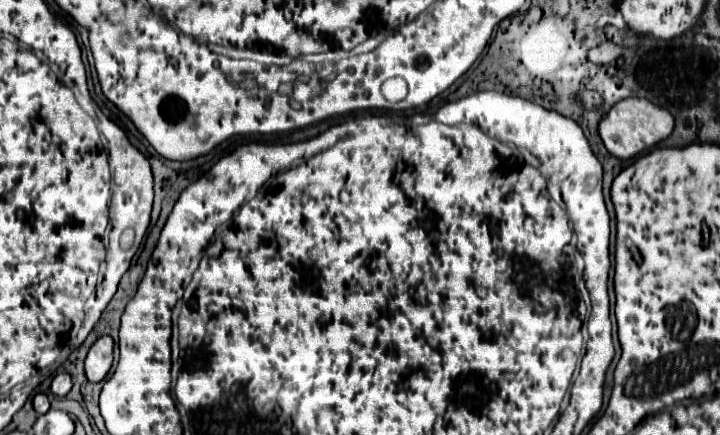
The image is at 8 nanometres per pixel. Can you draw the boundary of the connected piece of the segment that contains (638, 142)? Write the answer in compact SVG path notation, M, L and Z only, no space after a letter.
M622 99L598 123L598 135L604 147L618 159L630 159L654 147L656 143L664 141L672 133L672 129L674 117L666 109L650 103L648 99Z

